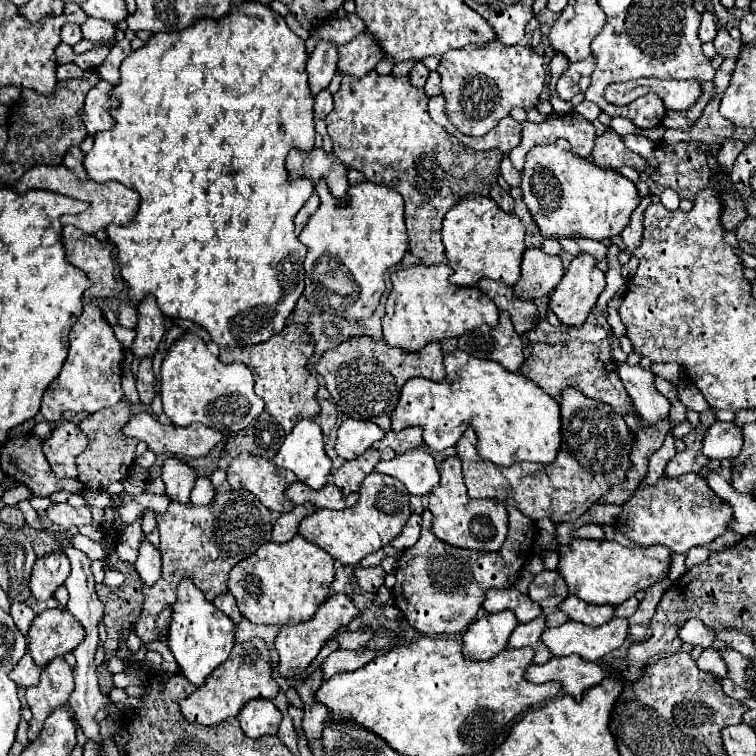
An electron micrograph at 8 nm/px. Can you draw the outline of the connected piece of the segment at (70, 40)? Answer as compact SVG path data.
M67 23L67 25L63 27L63 31L61 31L61 39L63 39L63 43L67 43L67 45L75 45L75 43L79 43L79 41L83 39L79 25Z

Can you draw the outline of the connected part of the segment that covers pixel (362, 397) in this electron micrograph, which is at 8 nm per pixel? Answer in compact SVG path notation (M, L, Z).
M351 337L325 351L325 355L315 363L315 371L325 379L335 405L347 417L367 419L383 431L391 431L391 415L399 403L401 385L405 385L407 379L425 377L437 383L445 379L443 351L439 343L429 343L423 351L409 353L387 347L383 339L373 337Z

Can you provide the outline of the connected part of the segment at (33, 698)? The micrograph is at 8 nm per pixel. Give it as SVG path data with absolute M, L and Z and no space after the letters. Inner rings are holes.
M53 659L41 673L41 683L37 687L29 687L25 697L27 697L27 705L33 711L33 719L29 721L29 741L35 741L43 729L45 719L59 707L65 705L69 695L73 691L73 671L71 667L65 663L65 659Z

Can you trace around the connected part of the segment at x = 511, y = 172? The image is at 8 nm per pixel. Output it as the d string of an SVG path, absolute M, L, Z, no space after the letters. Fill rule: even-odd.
M507 157L502 159L500 174L503 176L510 188L520 187L521 172L513 167L511 161Z

